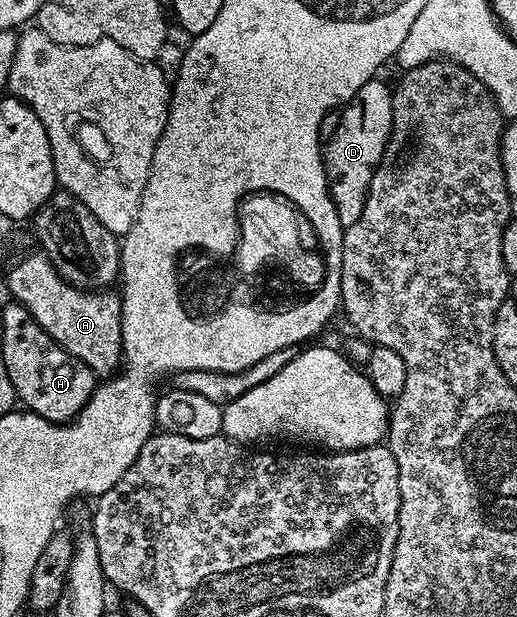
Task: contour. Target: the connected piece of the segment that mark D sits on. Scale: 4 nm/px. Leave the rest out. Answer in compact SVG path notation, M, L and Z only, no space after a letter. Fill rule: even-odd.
M377 77L366 81L356 96L344 104L340 111L338 133L334 133L334 137L330 137L330 141L322 147L330 197L334 201L334 209L338 209L338 221L342 221L344 228L354 225L354 221L362 217L370 181L383 163L384 150L390 141L393 88L387 87L382 79Z

